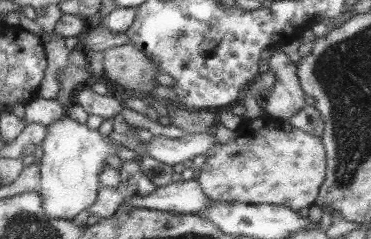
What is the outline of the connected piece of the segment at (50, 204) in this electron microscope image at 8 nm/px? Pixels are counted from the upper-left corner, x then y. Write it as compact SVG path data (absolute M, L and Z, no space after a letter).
M64 114L45 127L45 136L41 142L39 177L40 208L49 219L71 220L81 211L91 207L99 189L98 176L105 165L105 157L117 154L119 145L110 142L108 136L97 129L90 129Z

